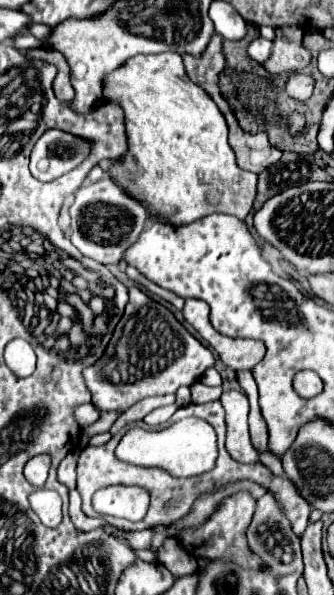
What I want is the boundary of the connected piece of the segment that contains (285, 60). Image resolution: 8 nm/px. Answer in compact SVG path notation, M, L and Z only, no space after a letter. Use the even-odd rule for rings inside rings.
M300 26L276 28L270 58L262 66L272 74L290 74L306 68L310 64L310 52L302 46L302 36L304 30Z

